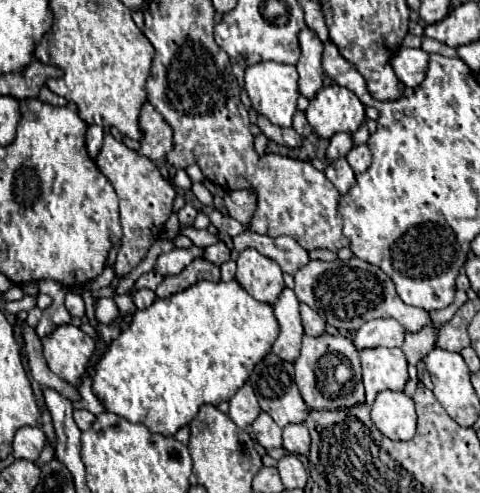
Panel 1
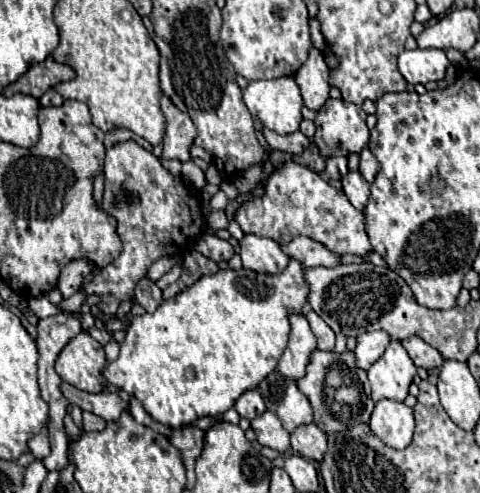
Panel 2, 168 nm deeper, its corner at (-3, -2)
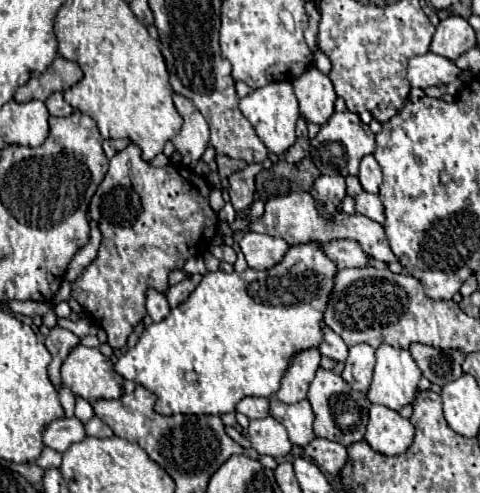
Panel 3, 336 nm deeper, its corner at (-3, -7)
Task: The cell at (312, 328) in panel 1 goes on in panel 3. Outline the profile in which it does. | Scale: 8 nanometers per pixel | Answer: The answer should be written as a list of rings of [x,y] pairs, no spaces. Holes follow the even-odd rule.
[[[322,326],[322,332],[324,332],[324,338],[322,338],[320,346],[318,346],[320,354],[328,356],[328,358],[332,358],[336,362],[344,362],[346,356],[348,356],[348,346],[344,344],[344,340],[338,334],[334,334],[328,326]]]

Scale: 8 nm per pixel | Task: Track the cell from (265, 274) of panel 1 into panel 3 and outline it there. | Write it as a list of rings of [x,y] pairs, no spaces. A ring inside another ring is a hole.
[[[246,232],[240,240],[240,250],[246,256],[246,262],[254,270],[268,270],[282,260],[288,250],[288,244],[282,238],[272,238],[266,234]]]

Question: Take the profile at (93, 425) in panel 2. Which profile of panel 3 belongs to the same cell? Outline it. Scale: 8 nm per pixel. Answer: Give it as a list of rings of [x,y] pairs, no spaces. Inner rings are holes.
[[[92,416],[86,424],[86,434],[88,436],[96,436],[96,438],[108,438],[108,436],[114,436],[114,432],[110,430],[110,426],[106,426],[100,418]]]

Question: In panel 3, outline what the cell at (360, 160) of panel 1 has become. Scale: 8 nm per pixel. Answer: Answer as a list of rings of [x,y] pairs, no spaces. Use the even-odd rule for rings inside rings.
[[[364,156],[364,158],[362,158],[358,178],[360,178],[362,188],[364,188],[366,192],[378,194],[378,188],[380,188],[380,184],[382,184],[382,172],[380,172],[380,166],[378,166],[378,162],[374,160],[374,156]]]

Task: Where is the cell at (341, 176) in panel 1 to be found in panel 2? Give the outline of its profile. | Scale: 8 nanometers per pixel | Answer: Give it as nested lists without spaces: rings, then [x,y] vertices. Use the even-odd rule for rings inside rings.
[[[354,171],[354,173],[348,173],[346,179],[342,179],[342,187],[350,203],[362,211],[370,199],[370,185],[366,183],[366,179],[358,171]]]

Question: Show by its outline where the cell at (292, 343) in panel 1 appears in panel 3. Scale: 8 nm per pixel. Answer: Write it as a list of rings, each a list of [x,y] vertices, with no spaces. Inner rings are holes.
[[[318,348],[298,350],[290,358],[290,364],[280,382],[280,390],[276,392],[276,398],[282,400],[284,404],[294,404],[298,400],[304,400],[318,366],[320,366]]]

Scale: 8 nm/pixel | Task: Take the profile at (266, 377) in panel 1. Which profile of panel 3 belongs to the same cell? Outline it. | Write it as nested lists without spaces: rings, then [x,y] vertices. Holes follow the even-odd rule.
[[[300,400],[298,404],[282,404],[284,412],[276,414],[278,422],[288,430],[290,442],[296,446],[306,446],[314,438],[312,422],[314,422],[314,412],[308,400]]]

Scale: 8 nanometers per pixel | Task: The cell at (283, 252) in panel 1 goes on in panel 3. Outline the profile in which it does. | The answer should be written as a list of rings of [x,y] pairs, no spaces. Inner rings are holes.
[[[336,240],[336,242],[328,242],[320,246],[322,252],[326,252],[326,256],[330,260],[334,260],[336,268],[364,268],[368,266],[368,256],[364,254],[364,250],[352,242],[352,240]]]

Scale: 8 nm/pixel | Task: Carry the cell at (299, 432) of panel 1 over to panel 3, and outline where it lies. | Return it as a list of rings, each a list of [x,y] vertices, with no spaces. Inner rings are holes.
[[[314,438],[310,444],[306,444],[304,448],[304,454],[308,458],[312,458],[320,470],[328,472],[328,474],[338,474],[340,468],[344,466],[346,462],[346,448],[338,442],[332,442],[332,440],[326,440],[326,438]]]

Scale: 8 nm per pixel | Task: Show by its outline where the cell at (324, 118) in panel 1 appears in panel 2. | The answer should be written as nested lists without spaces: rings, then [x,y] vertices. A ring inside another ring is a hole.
[[[328,99],[324,109],[318,111],[314,123],[314,143],[318,145],[320,155],[326,159],[360,153],[370,141],[366,113],[362,107],[342,99]]]

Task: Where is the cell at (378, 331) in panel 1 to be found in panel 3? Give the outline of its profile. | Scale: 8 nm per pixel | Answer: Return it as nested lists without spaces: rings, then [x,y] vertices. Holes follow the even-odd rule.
[[[370,344],[350,346],[350,354],[346,358],[346,368],[342,372],[342,378],[348,384],[352,384],[354,390],[362,390],[362,392],[368,390],[374,370],[374,356],[376,350],[370,348]]]

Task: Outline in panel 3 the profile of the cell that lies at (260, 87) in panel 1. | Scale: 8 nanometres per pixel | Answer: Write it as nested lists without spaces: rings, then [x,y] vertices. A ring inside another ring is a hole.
[[[272,82],[264,88],[254,90],[248,96],[240,98],[240,112],[250,120],[258,138],[274,154],[282,156],[284,150],[288,150],[294,144],[294,140],[296,140],[294,128],[296,128],[296,122],[300,118],[300,110],[298,110],[298,100],[294,96],[294,90],[292,90],[290,82]]]

